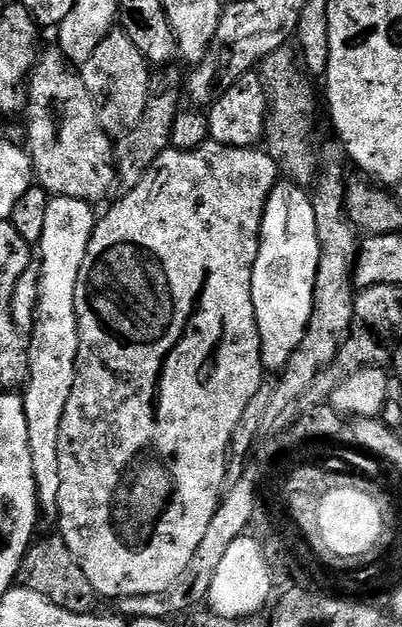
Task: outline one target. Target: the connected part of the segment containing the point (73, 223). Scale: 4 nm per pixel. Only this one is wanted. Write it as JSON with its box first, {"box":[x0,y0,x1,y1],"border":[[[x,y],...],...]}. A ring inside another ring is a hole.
{"box":[22,197,98,515],"border":[[[49,197],[46,228],[38,243],[40,299],[36,323],[28,347],[28,381],[22,390],[26,412],[26,432],[30,436],[30,461],[34,467],[34,484],[38,504],[45,515],[56,514],[62,475],[58,468],[58,431],[62,428],[62,412],[74,388],[78,360],[78,316],[76,289],[88,245],[98,221],[93,203],[77,198]],[[40,250],[40,254],[39,254]]]}

